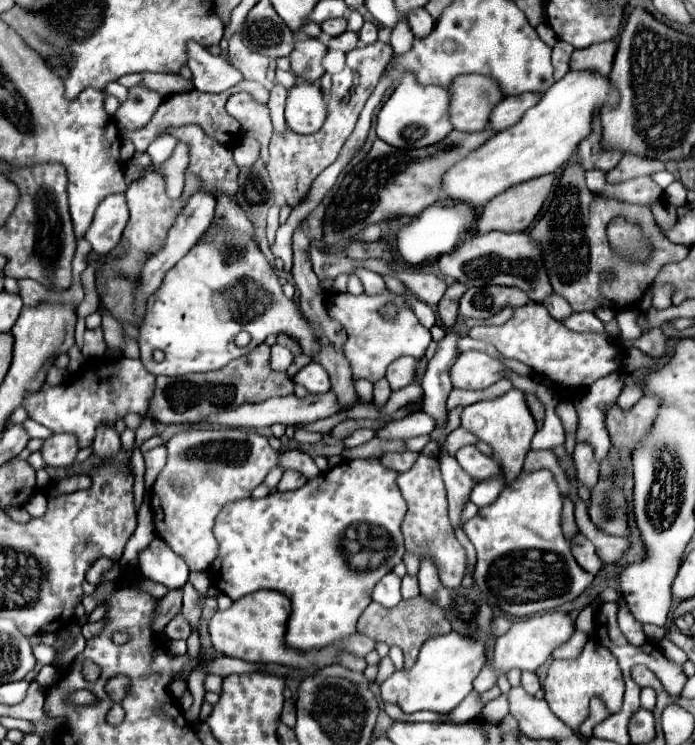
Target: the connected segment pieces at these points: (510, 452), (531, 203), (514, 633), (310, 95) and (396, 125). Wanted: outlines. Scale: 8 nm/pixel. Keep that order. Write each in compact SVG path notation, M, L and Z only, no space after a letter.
M510 389L502 397L496 397L492 401L478 401L474 405L464 407L462 417L460 417L460 427L466 431L474 433L480 441L488 443L492 447L492 455L502 467L507 484L511 484L522 471L522 463L526 453L530 451L530 441L536 433L536 423L526 407L524 401L524 391L520 389Z
M544 175L540 179L530 179L528 183L520 183L520 187L512 187L512 191L504 191L504 195L498 195L496 199L488 201L482 209L480 217L476 219L476 235L484 235L490 231L504 231L504 233L520 233L526 231L534 217L538 215L546 195L552 189L554 175Z
M554 611L554 613L544 613L544 615L536 615L530 619L520 619L514 621L512 627L508 629L508 633L504 633L502 637L496 639L494 645L494 657L490 663L486 663L480 671L480 675L474 679L474 689L478 693L488 691L490 687L496 685L498 675L506 675L512 669L520 669L520 671L530 671L534 673L550 655L552 651L558 647L558 643L564 643L564 639L568 635L572 635L572 621L566 613Z
M298 81L286 99L286 123L294 133L316 133L328 117L328 97L316 83Z
M404 75L390 99L376 115L376 135L398 149L418 149L438 143L452 131L448 121L448 91L436 85L418 85L412 75Z

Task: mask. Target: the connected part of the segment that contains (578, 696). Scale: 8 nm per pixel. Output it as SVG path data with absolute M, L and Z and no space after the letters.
M590 639L582 653L576 659L556 659L552 661L548 675L544 679L544 693L546 693L546 701L552 709L552 713L564 721L568 727L578 729L580 723L588 717L588 703L592 695L598 695L604 699L606 707L610 709L610 713L620 709L622 703L622 695L624 695L624 681L622 681L622 671L616 663L616 657L602 647L598 641Z

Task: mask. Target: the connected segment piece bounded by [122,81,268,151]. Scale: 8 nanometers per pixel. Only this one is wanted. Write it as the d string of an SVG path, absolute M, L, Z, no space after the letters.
M240 81L236 87L232 87L232 89L224 91L224 93L202 93L202 91L192 89L192 91L184 93L184 95L172 95L172 97L168 97L168 99L158 107L158 111L154 113L154 117L150 119L148 125L144 125L144 127L140 127L140 129L122 129L122 137L128 139L128 141L132 141L134 147L136 147L136 151L146 151L146 147L148 147L160 133L164 133L164 127L198 125L198 127L202 127L202 131L204 131L208 137L212 137L212 139L218 141L220 145L232 145L232 143L236 141L236 137L238 137L242 125L240 125L238 119L234 119L234 117L230 117L230 115L226 113L224 103L226 103L226 99L228 99L230 95L234 95L234 93L238 93L238 91L250 93L258 103L268 103L268 91L266 91L260 83L256 83L256 81Z

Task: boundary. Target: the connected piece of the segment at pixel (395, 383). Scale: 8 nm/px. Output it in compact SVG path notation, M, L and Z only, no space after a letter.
M400 357L392 365L388 365L386 379L392 389L402 389L412 383L412 371L414 371L414 357Z

